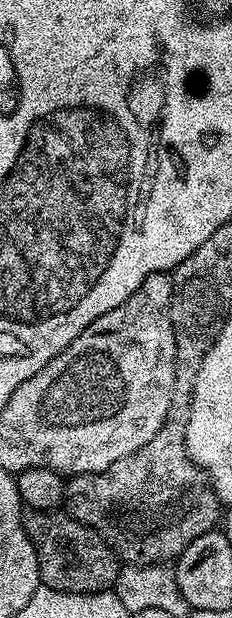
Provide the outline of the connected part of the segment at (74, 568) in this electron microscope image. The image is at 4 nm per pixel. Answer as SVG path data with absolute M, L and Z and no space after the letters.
M54 511L23 512L24 531L34 545L34 553L38 557L40 581L43 586L55 591L89 595L99 591L107 591L115 584L122 566L115 553L102 541L102 537L94 529L82 525L71 515Z

